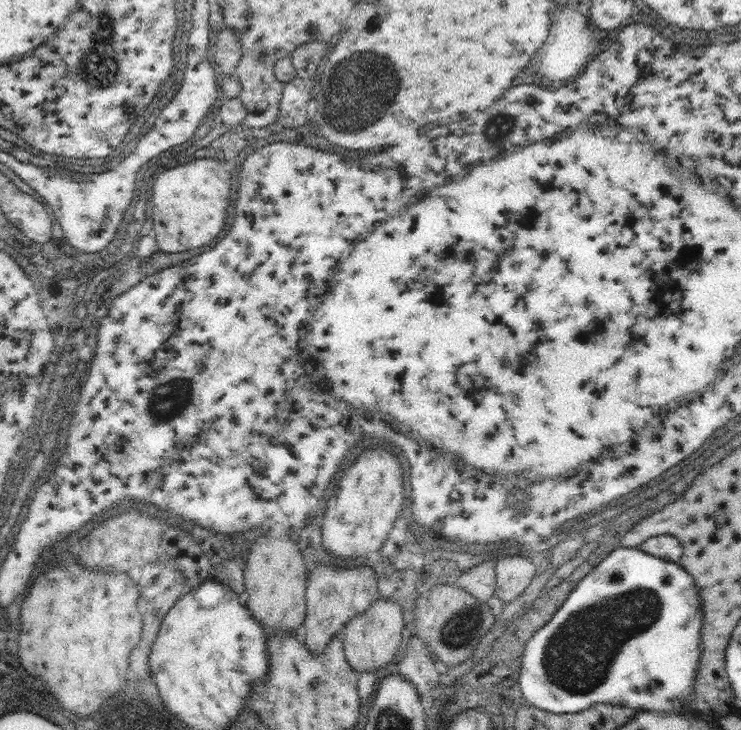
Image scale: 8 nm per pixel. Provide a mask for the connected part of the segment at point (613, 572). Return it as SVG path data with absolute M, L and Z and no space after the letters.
M615 548L611 550L589 574L585 574L577 586L571 590L571 594L567 596L567 600L563 602L563 606L553 614L553 618L539 628L529 642L525 644L523 656L521 656L521 672L519 672L519 688L523 694L523 700L527 704L533 704L541 710L553 712L553 714L577 714L589 706L593 706L595 702L611 702L611 704L625 704L633 710L685 710L685 712L693 712L687 706L679 704L683 702L683 698L693 694L693 678L695 678L695 670L699 664L699 650L701 650L701 600L695 588L693 578L683 570L683 566L675 564L675 562L667 562L663 558L653 558L651 554L641 552L639 548Z

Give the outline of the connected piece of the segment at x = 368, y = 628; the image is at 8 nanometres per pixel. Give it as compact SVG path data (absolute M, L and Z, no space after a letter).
M375 600L369 610L365 610L361 616L353 618L353 622L345 624L345 628L341 630L341 642L343 642L343 650L345 650L345 660L349 662L349 666L357 672L379 672L381 668L385 668L387 664L393 662L395 654L399 652L399 642L403 636L403 612L401 606L389 600Z

